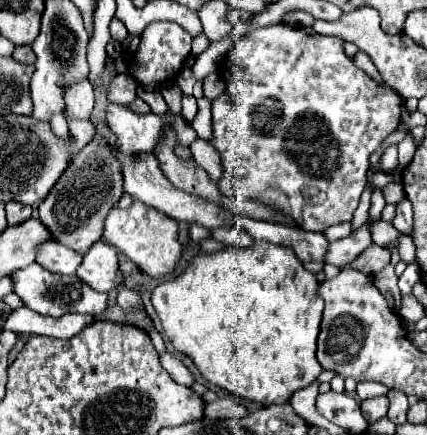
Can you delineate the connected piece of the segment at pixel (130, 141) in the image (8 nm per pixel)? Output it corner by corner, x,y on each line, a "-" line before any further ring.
108,104
106,122
116,138
120,138
120,150
124,154
146,154
152,152
162,126
174,122
174,114
168,110
164,116
152,112
140,116
126,106

